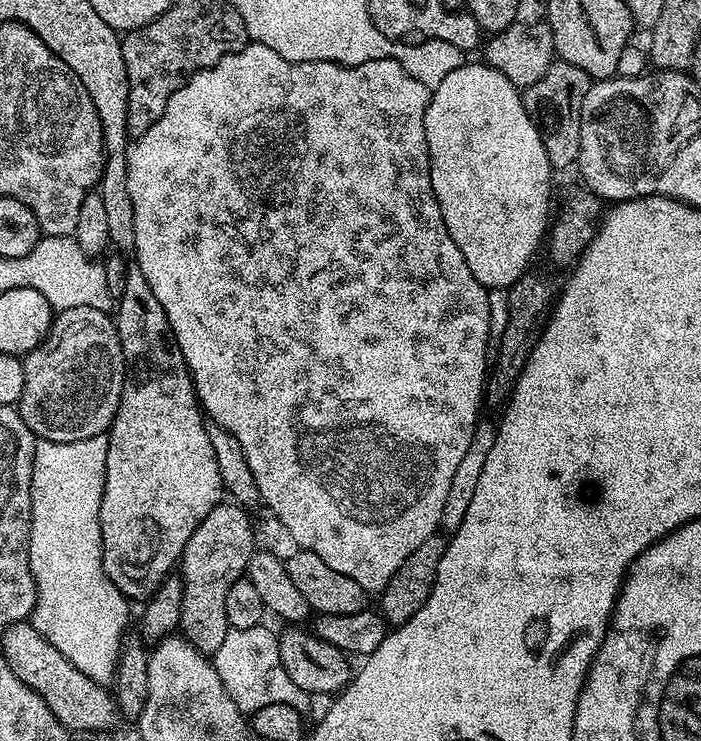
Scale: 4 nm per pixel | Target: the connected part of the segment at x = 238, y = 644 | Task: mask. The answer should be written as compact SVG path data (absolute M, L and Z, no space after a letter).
M267 625L249 629L229 628L225 641L212 654L212 661L223 686L235 705L245 714L251 714L264 706L293 706L300 713L307 713L312 702L309 693L295 686L282 666L279 637Z

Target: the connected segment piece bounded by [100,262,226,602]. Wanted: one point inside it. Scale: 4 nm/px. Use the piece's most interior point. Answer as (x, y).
(162, 478)

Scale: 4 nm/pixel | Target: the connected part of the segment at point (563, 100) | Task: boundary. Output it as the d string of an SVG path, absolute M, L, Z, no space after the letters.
M557 59L534 82L534 86L523 89L526 114L535 122L540 132L542 146L546 148L546 158L550 158L553 169L568 168L580 159L580 115L582 114L582 98L586 98L590 78L586 70L578 70L578 66L570 66L570 62Z

